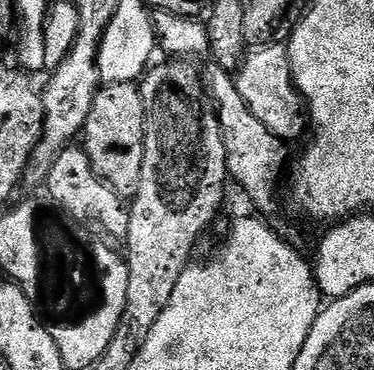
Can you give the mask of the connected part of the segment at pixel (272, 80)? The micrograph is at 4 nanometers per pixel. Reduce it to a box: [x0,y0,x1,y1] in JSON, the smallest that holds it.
[236,42,304,141]

